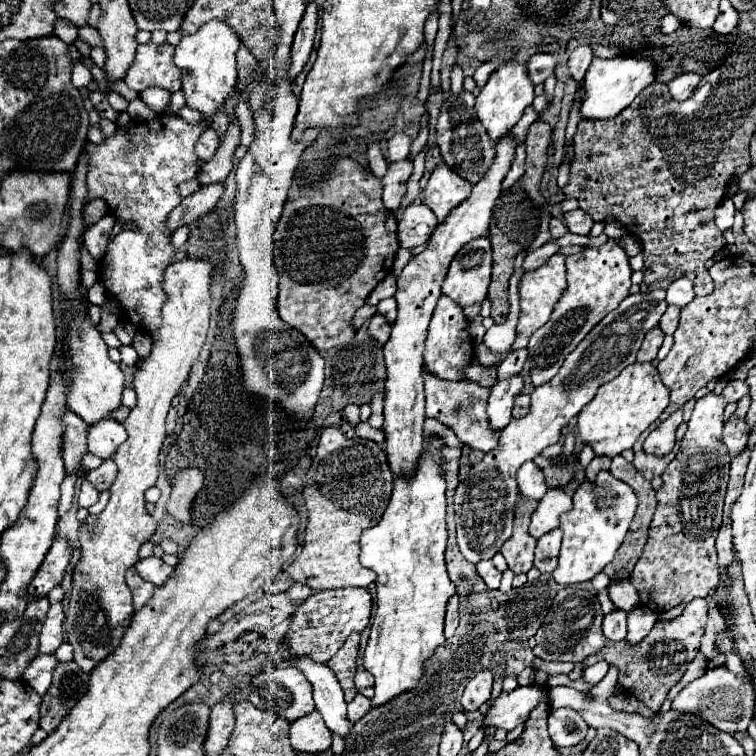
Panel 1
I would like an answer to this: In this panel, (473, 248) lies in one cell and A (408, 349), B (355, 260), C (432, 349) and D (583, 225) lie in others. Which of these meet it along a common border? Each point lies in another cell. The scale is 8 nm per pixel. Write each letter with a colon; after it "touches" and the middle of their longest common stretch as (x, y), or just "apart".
A: touches (454, 257)
B: apart
C: touches (452, 300)
D: apart

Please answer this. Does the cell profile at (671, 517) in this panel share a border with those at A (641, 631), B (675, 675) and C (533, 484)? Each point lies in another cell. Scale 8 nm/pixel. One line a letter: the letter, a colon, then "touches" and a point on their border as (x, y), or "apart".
A: touches (650, 609)
B: touches (695, 598)
C: apart

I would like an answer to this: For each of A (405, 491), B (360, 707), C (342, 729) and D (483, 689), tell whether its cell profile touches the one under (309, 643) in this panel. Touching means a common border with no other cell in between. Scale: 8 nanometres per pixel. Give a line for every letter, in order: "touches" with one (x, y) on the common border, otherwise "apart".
A: touches (372, 613)
B: apart
C: touches (302, 656)
D: apart

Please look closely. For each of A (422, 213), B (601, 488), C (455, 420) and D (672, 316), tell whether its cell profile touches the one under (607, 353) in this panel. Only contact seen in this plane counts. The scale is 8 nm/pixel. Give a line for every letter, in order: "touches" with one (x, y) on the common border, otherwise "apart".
A: apart
B: apart
C: touches (496, 444)
D: touches (662, 315)

